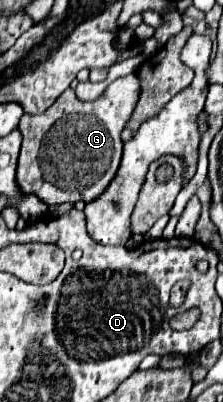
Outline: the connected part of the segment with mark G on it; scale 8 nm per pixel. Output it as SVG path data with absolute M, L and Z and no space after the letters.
M135 73L115 79L97 99L81 101L69 87L61 97L41 115L23 115L19 131L23 135L17 187L21 193L33 193L45 205L75 203L79 199L91 201L115 177L121 161L121 131L129 121L135 101L139 99L139 81Z

